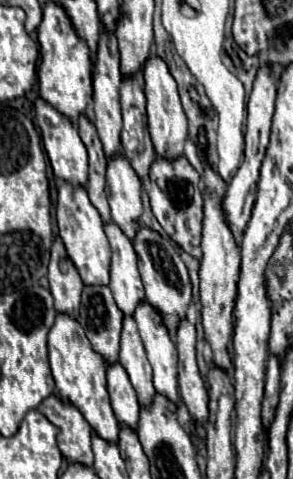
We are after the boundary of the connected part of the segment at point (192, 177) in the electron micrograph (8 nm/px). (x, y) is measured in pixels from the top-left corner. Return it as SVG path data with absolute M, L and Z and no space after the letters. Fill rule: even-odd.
M157 156L149 168L149 178L151 178L149 198L157 222L171 236L171 240L175 240L185 252L191 252L201 244L201 220L203 220L203 194L199 190L197 170L189 164L185 156L179 156L175 160Z

